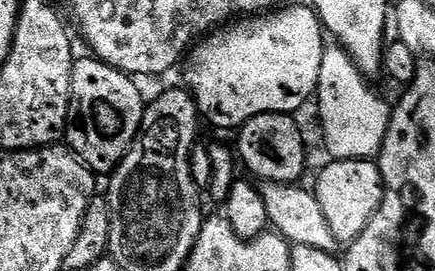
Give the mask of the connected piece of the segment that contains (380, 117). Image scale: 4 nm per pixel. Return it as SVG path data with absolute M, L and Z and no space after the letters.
M339 48L325 49L316 85L315 101L320 101L320 122L324 125L324 142L333 159L367 158L379 155L393 107L368 87L369 79L353 64L351 56Z

